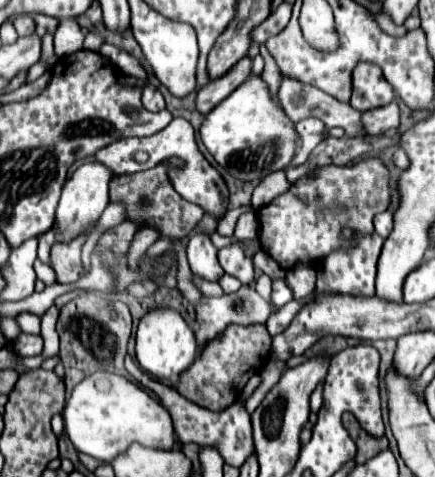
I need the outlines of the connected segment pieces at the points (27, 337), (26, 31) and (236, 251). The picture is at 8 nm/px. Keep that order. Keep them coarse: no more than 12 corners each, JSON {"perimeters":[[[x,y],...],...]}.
{"perimeters":[[[19,334],[13,348],[19,356],[37,356],[43,350],[43,338]],[[29,14],[13,18],[19,36],[35,32],[35,22]],[[239,244],[219,250],[221,268],[251,284],[253,254]]]}

